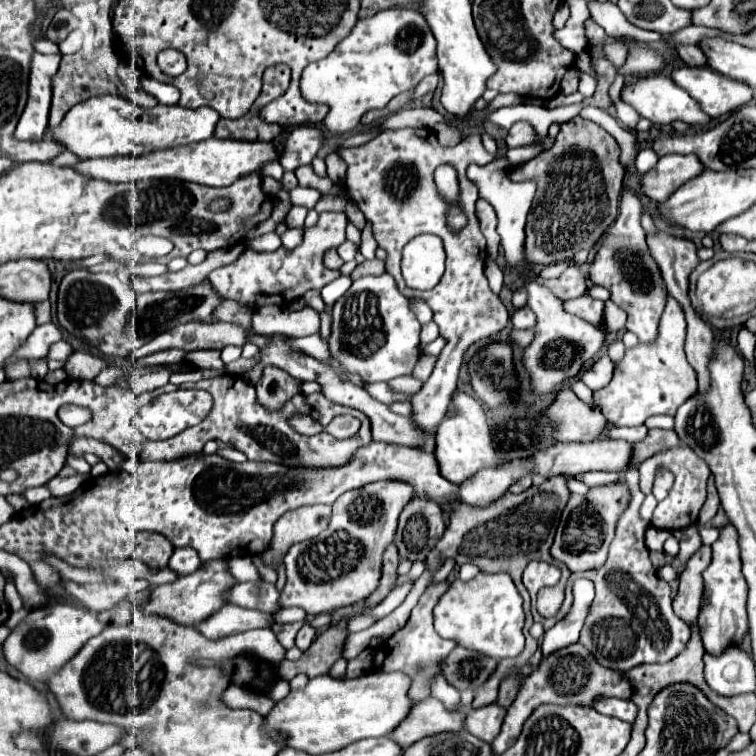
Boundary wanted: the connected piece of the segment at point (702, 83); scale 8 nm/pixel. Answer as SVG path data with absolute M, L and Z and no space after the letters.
M682 66L672 72L672 80L684 88L712 118L736 112L754 96L754 90L746 82L730 80L712 68Z

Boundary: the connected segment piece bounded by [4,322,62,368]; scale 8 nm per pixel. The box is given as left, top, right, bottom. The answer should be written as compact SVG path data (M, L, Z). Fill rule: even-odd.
M42 324L42 326L36 326L34 332L28 336L28 340L24 342L24 346L20 346L6 362L4 362L4 368L26 358L46 358L48 356L48 350L52 344L60 342L62 340L62 332L56 324Z

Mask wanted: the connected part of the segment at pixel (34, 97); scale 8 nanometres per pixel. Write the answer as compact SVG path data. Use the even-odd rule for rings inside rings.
M36 52L30 70L30 96L22 118L14 130L16 140L42 140L48 128L48 112L52 102L52 78L58 70L60 54L46 56Z

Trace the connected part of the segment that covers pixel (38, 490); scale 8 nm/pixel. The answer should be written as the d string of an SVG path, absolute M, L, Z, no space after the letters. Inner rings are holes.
M36 486L36 488L26 488L26 490L22 492L22 496L24 496L26 500L30 500L30 502L42 502L42 500L50 498L52 494L50 494L50 490L48 490L46 486Z

